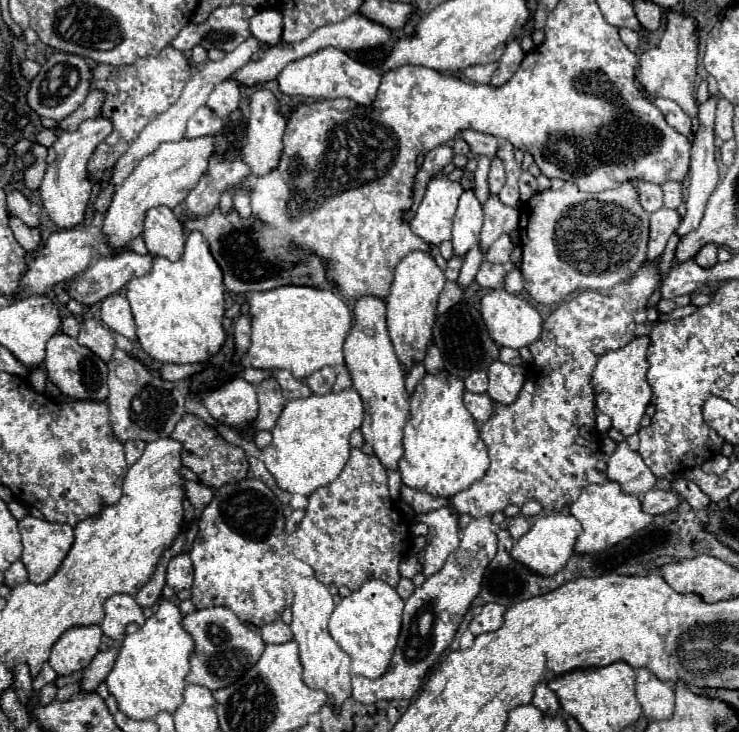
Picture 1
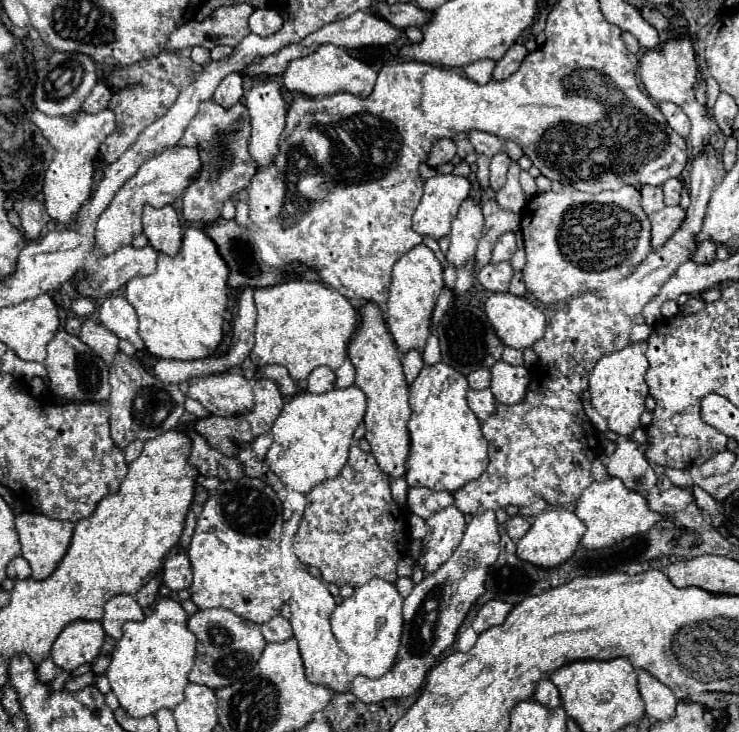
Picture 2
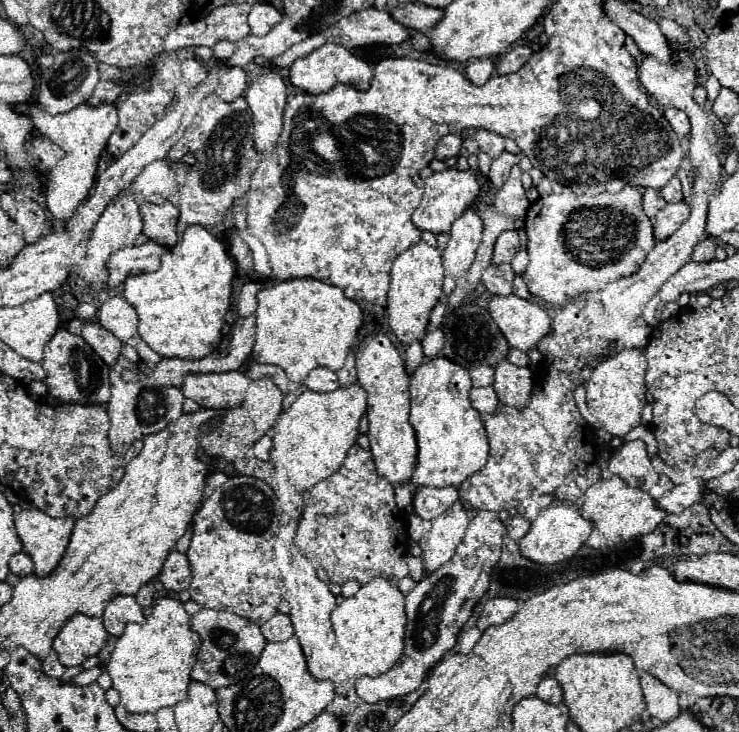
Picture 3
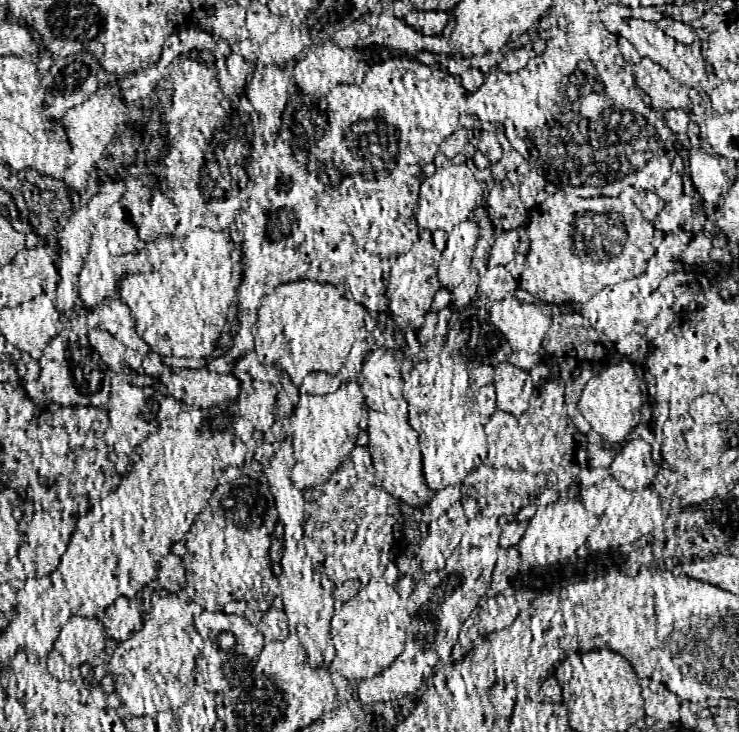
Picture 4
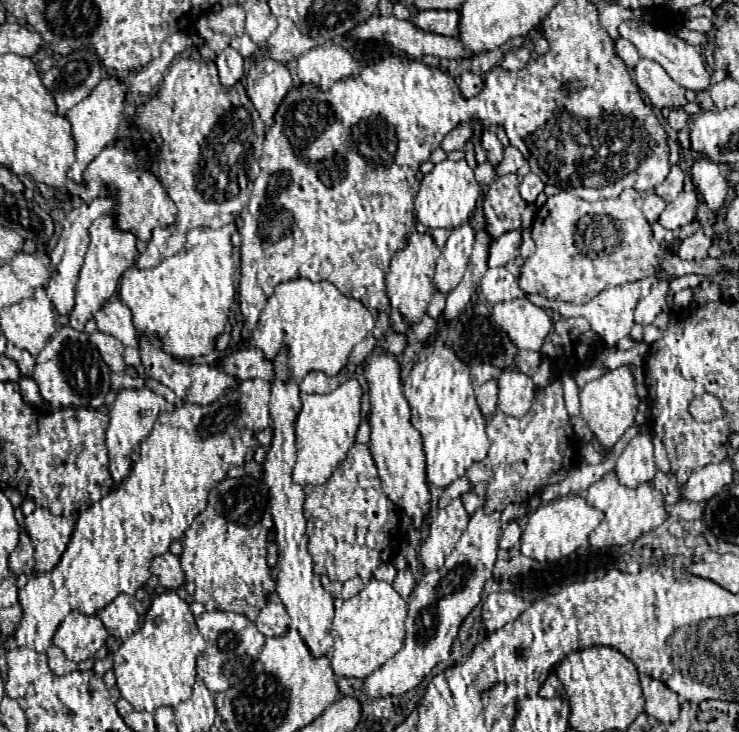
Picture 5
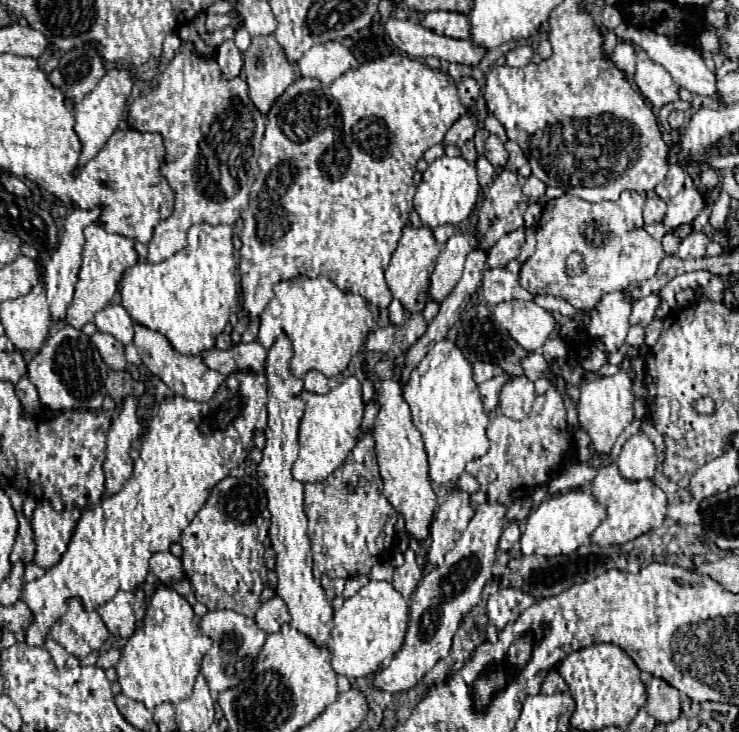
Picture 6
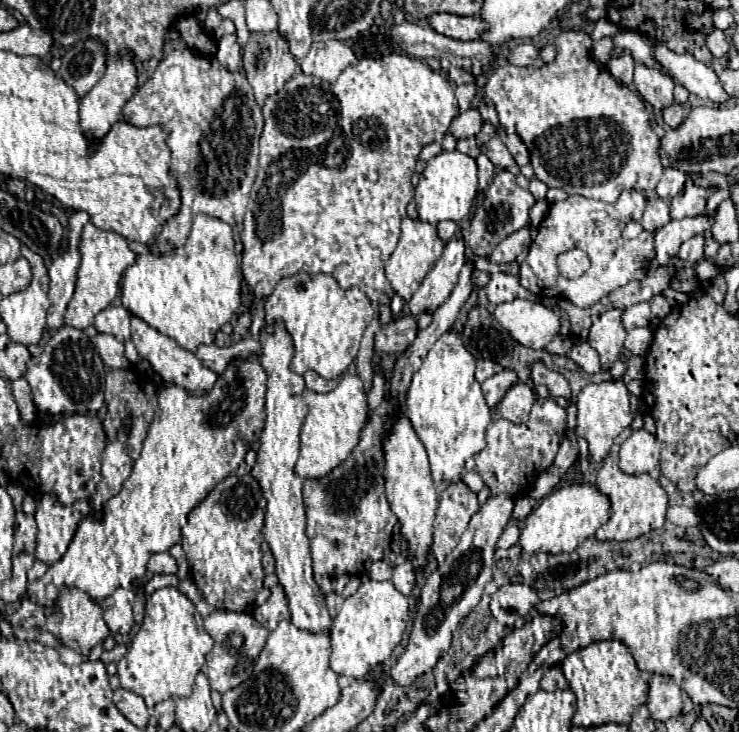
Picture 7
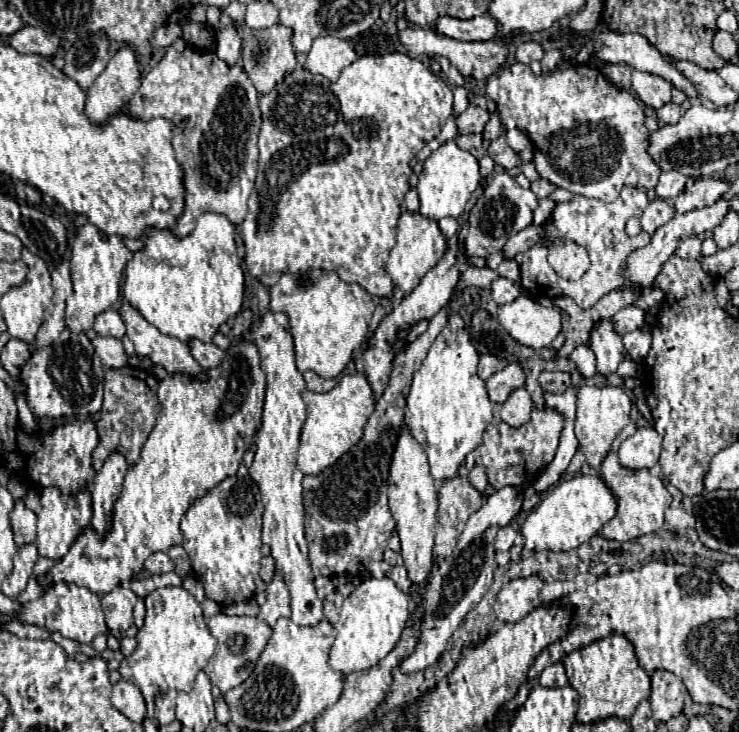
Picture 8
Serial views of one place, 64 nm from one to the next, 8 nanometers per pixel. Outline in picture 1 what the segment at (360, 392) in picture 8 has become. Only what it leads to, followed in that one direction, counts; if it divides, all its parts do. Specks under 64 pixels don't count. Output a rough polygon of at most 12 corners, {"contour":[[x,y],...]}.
{"contour":[[354,388],[296,398],[260,450],[185,410],[258,456],[282,490],[310,496],[340,476],[364,404]]}

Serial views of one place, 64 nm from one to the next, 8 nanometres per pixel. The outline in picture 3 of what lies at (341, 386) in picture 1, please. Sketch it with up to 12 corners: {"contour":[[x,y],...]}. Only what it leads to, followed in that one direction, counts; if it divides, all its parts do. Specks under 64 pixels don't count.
{"contour":[[352,352],[338,370],[342,386],[356,382],[356,362]]}

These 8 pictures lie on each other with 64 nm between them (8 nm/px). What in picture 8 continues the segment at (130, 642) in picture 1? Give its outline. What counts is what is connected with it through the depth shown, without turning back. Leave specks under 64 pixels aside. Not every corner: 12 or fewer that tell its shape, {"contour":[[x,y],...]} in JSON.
{"contour":[[182,586],[144,600],[120,674],[146,702],[192,690],[216,640]]}

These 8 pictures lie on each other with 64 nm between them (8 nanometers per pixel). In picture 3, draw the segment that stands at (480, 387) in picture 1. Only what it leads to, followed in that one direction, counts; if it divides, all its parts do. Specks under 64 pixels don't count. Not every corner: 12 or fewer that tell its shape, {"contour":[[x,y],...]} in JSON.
{"contour":[[472,368],[474,386],[490,386],[494,382],[494,368]]}

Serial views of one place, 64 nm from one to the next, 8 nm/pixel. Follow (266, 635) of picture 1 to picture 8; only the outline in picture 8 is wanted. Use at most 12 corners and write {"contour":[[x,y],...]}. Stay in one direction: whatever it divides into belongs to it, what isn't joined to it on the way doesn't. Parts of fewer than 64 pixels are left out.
{"contour":[[278,570],[258,618],[274,626],[290,616],[290,592]]}

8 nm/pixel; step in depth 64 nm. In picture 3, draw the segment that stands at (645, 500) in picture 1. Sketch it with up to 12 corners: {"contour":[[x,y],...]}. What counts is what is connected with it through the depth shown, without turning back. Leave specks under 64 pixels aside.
{"contour":[[684,480],[656,504],[680,514],[704,496],[702,480]]}

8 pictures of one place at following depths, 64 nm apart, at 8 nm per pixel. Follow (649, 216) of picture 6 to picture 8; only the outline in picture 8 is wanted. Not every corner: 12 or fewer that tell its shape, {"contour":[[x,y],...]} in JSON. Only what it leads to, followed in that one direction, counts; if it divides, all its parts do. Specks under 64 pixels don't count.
{"contour":[[656,198],[640,216],[642,230],[654,234],[672,216],[674,208]]}

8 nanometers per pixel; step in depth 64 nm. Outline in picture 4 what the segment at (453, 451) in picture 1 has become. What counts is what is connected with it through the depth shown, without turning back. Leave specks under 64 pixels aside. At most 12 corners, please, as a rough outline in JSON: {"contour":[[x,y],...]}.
{"contour":[[448,352],[406,380],[422,480],[444,488],[488,454],[468,368]]}

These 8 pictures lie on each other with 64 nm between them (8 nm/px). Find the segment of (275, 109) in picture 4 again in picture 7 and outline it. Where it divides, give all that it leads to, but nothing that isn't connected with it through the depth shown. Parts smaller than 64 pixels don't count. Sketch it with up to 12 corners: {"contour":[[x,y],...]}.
{"contour":[[280,30],[250,34],[246,78],[260,106],[296,70]]}

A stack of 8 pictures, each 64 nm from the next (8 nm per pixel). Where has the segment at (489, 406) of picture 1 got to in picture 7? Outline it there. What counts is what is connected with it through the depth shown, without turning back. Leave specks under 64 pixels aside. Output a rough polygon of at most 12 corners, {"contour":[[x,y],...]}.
{"contour":[[502,370],[482,382],[490,408],[496,408],[506,390],[518,382],[514,370]]}

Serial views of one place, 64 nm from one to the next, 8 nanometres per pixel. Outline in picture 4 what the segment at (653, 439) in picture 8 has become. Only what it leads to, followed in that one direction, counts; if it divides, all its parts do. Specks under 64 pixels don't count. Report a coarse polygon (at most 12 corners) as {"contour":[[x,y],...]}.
{"contour":[[630,440],[610,472],[624,488],[650,486],[658,474],[652,446]]}

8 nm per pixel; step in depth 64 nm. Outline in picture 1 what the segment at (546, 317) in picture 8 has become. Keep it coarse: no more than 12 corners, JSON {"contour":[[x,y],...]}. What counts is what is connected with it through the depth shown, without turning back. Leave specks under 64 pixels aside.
{"contour":[[492,290],[482,316],[498,346],[538,340],[542,316],[526,300]]}

